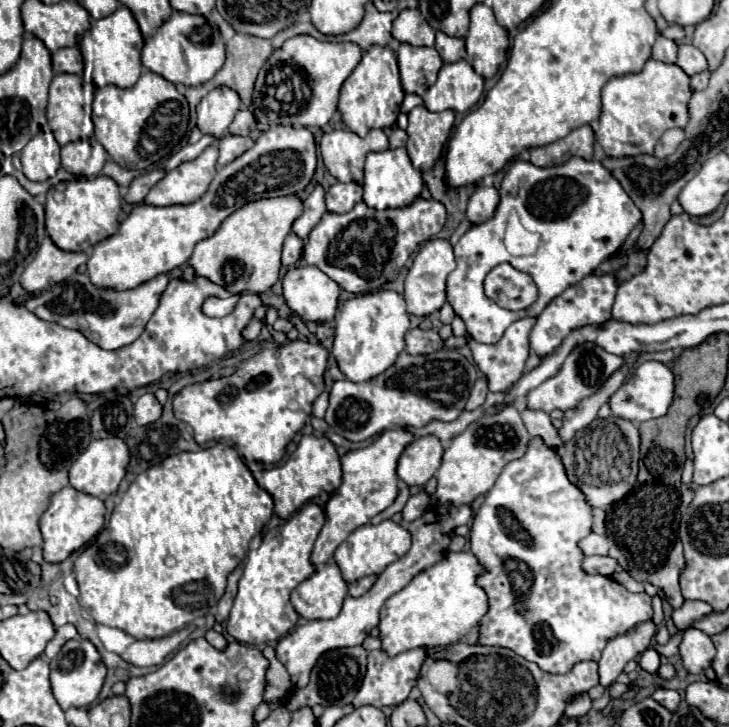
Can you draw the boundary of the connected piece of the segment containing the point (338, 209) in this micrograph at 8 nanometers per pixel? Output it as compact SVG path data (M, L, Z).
M336 183L326 191L326 205L330 213L348 213L360 201L362 185L358 183Z

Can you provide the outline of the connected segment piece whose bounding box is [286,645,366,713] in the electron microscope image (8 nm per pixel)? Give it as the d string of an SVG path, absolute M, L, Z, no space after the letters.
M356 645L356 647L342 647L342 649L332 649L332 651L326 651L316 667L312 669L312 675L310 675L310 683L308 687L302 687L300 691L294 691L286 703L288 711L296 711L304 705L308 707L314 707L314 705L322 705L322 707L328 707L328 705L346 705L346 703L352 703L356 691L360 689L360 683L364 679L364 671L366 671L366 649L362 645Z

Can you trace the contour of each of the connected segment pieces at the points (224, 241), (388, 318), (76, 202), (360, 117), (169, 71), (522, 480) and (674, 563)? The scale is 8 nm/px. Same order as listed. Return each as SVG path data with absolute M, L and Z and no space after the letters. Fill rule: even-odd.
M284 195L246 203L218 227L216 235L202 239L190 257L198 275L222 285L228 293L264 293L280 277L280 253L296 217L302 215L302 199Z
M378 291L378 293L368 293L348 299L336 315L336 333L334 333L334 349L332 349L340 371L354 383L368 381L380 375L396 361L398 353L404 351L404 335L408 329L410 329L410 321L406 313L406 303L396 291Z
M98 175L94 179L66 181L64 201L56 203L48 197L46 203L46 231L52 241L64 251L90 251L98 241L118 231L118 215L122 211L120 187L114 179Z
M374 45L364 51L362 61L356 65L352 75L344 81L338 101L338 111L342 113L344 125L354 131L356 135L364 137L374 127L392 127L400 113L400 103L404 99L404 89L400 85L400 73L396 55L388 47Z
M174 11L170 19L158 27L156 35L146 41L142 49L142 65L170 83L202 85L224 65L224 41L218 29L214 29L202 15Z
M532 437L528 451L520 459L508 463L494 487L486 493L470 531L470 551L486 567L486 573L478 577L478 585L490 599L490 609L480 621L482 645L508 647L520 657L534 661L542 671L566 673L578 661L598 661L608 639L652 617L650 595L630 593L612 577L588 575L582 571L578 541L590 533L590 527L592 507L586 503L582 491L568 481L560 455L550 449L542 437ZM500 511L512 511L512 517L520 523L520 529L528 533L530 541L518 541L514 533L504 527Z
M676 543L674 549L670 551L668 555L668 561L662 569L658 569L656 573L648 575L644 581L652 583L656 589L664 591L664 597L668 599L668 603L678 609L684 599L680 595L680 585L678 585L678 575L680 575L680 569L684 567L684 555L682 555L682 543Z

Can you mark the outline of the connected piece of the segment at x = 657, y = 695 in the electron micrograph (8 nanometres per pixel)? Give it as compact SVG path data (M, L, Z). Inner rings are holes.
M664 687L656 689L656 691L652 693L652 699L658 701L660 705L664 705L668 711L676 711L676 709L678 709L678 703L680 703L680 695L678 695L676 691L664 689Z

